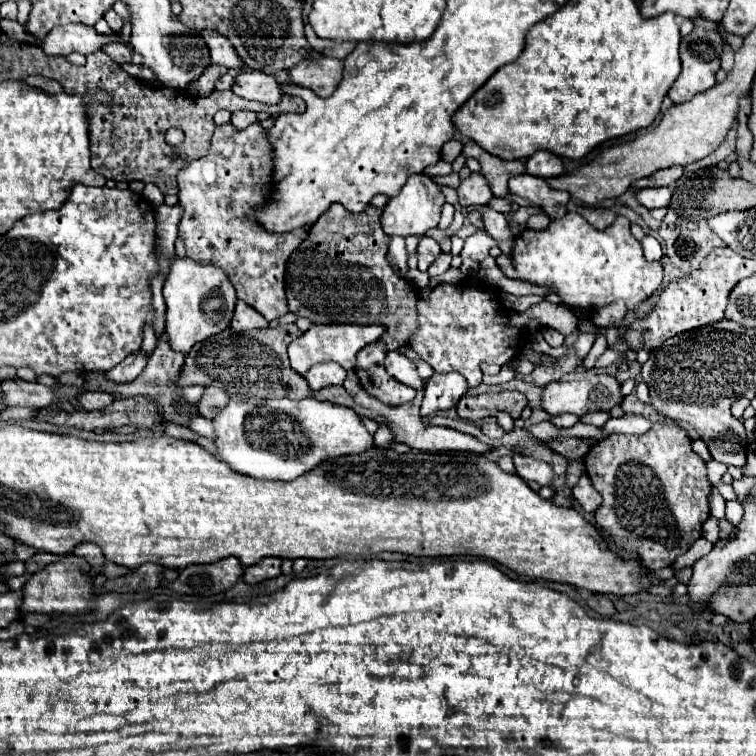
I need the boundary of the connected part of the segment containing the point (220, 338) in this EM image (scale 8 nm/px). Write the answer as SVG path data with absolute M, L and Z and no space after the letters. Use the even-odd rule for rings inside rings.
M279 324L275 328L259 328L237 334L233 330L223 330L191 348L181 366L175 386L221 386L231 400L249 398L291 398L301 400L311 396L311 388L305 378L289 366L287 346L299 338L303 332L295 324ZM273 354L279 362L273 362Z

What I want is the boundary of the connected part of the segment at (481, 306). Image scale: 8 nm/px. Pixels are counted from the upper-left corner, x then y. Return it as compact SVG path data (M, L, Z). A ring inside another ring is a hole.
M475 276L465 278L457 284L439 284L427 300L417 302L419 310L419 330L411 336L409 346L433 366L435 372L449 372L457 370L461 372L469 386L475 388L481 384L481 364L507 364L511 358L515 358L527 338L527 322L533 318L543 328L553 328L561 332L563 336L569 336L577 330L579 318L561 304L551 302L539 302L531 308L527 308L523 314L509 314L499 316L497 304L493 302L493 294L487 290L481 290L481 280Z

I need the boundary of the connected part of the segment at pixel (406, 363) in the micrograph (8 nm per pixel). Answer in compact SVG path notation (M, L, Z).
M387 352L385 368L387 368L387 372L389 372L395 380L399 380L399 382L403 382L403 384L407 384L407 386L413 386L415 390L423 390L425 382L423 382L423 378L417 374L415 364L413 364L407 356L403 356L401 352Z

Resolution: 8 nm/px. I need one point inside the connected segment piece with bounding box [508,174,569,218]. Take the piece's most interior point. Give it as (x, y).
(534, 189)

